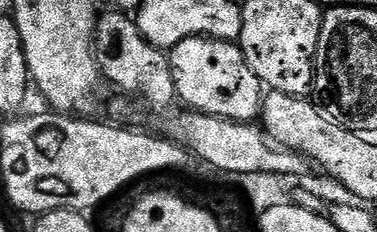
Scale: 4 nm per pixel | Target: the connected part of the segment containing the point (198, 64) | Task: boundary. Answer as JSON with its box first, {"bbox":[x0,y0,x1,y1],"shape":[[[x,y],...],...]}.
{"bbox":[170,36,266,122],"shape":[[[210,36],[186,38],[178,42],[178,46],[170,49],[170,59],[176,95],[181,105],[189,104],[187,107],[193,112],[204,112],[207,116],[217,116],[223,120],[237,122],[252,122],[261,115],[266,92],[260,79],[254,74],[254,70],[250,70],[239,43],[230,40],[214,40]]]}

